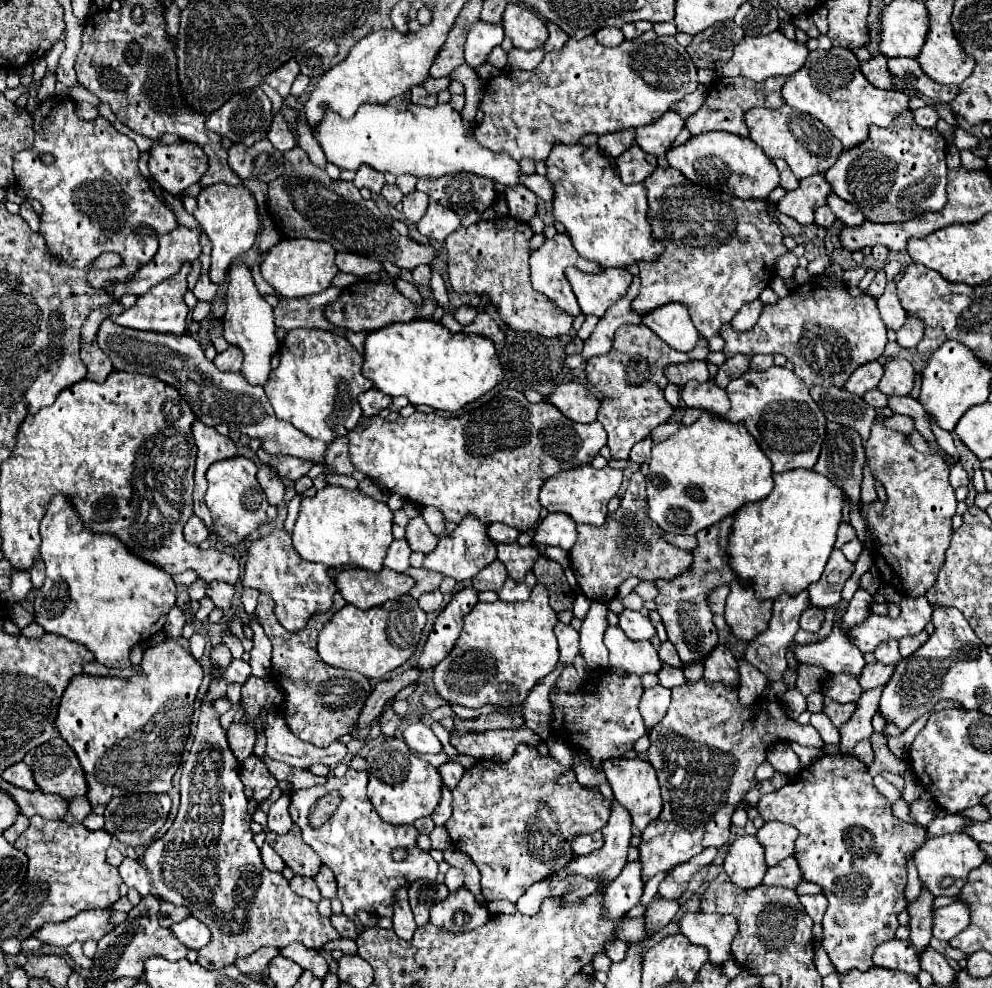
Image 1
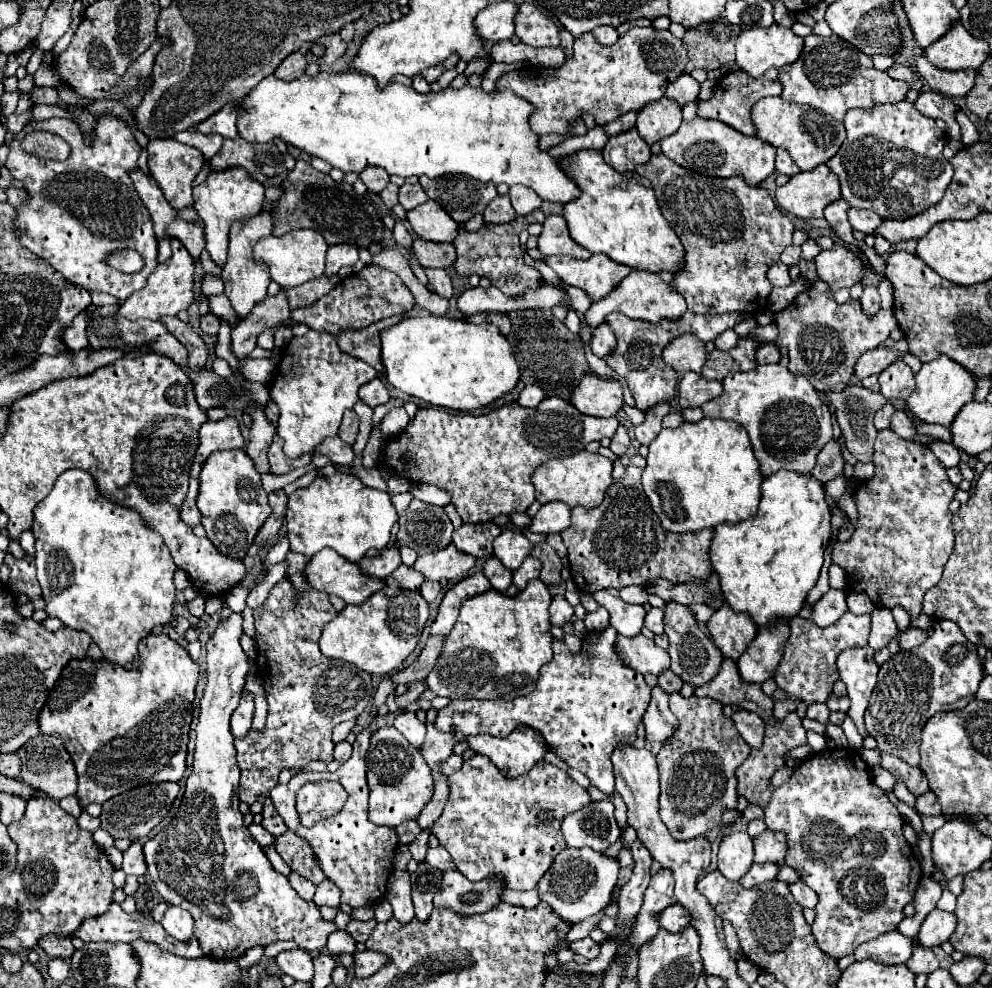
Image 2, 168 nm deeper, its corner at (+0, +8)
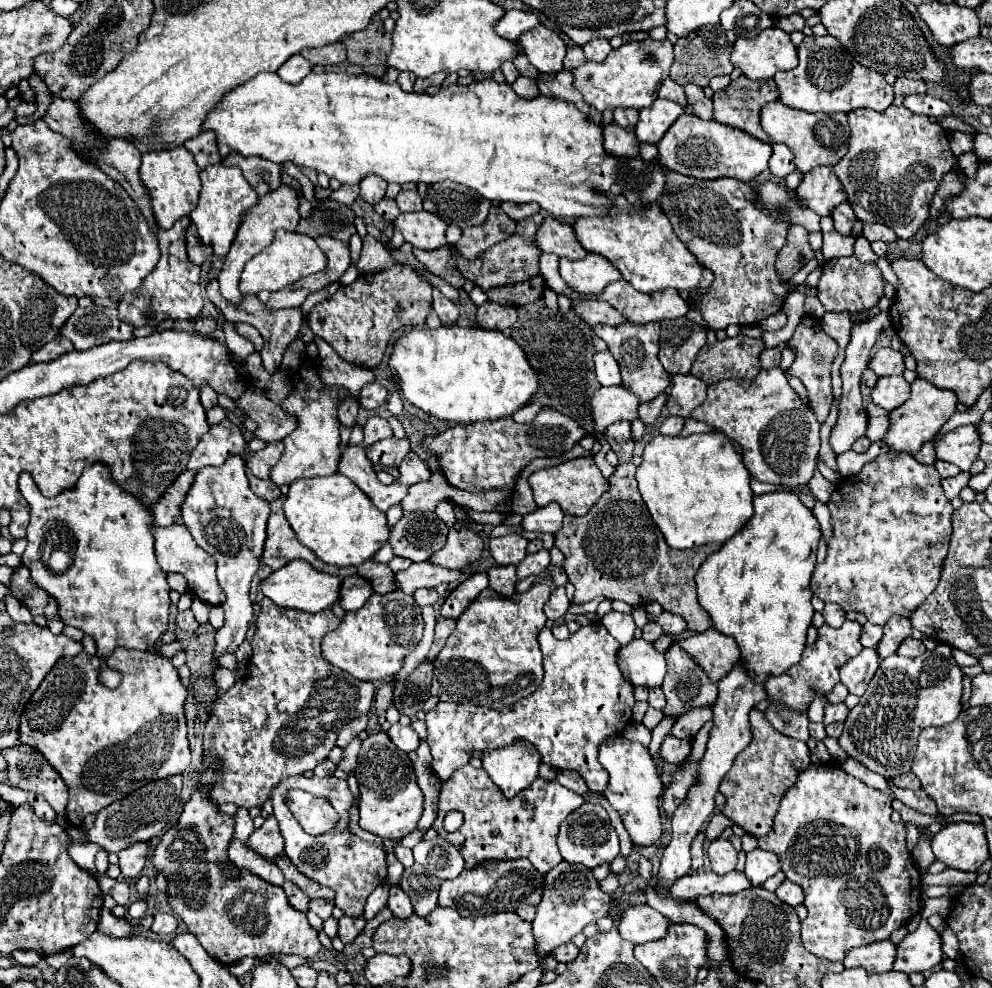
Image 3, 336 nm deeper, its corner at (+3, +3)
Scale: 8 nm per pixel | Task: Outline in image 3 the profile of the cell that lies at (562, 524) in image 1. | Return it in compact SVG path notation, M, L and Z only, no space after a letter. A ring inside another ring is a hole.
M548 504L542 508L536 508L534 512L526 514L522 520L524 530L534 530L534 532L550 532L556 534L562 526L564 512L556 504Z

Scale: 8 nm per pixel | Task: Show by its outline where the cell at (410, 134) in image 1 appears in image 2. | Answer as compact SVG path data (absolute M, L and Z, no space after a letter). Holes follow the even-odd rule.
M347 71L347 73L319 73L319 75L315 75L315 77L303 75L303 77L299 77L299 79L293 79L293 81L281 81L281 79L277 79L275 75L271 75L271 77L265 77L265 79L243 99L243 107L245 107L245 115L239 117L237 129L239 129L239 135L241 135L245 141L251 141L251 143L263 141L263 143L267 143L267 141L271 141L273 137L281 137L285 143L291 143L291 145L295 145L297 149L307 151L309 155L321 157L321 159L327 161L331 167L339 167L343 173L349 173L349 171L361 173L367 165L383 167L389 175L399 175L399 177L403 177L403 179L407 179L407 177L411 177L411 175L415 175L415 177L427 175L427 177L435 179L435 177L441 177L441 175L463 173L463 175L469 175L469 177L479 179L479 181L485 181L485 183L491 181L491 183L495 183L495 185L499 185L499 183L507 183L507 185L521 183L521 185L525 185L525 187L531 187L531 189L533 189L541 199L545 199L545 201L567 203L567 201L579 197L577 185L575 185L571 179L567 179L567 175L563 173L563 169L561 169L561 165L559 165L559 159L553 159L553 157L549 157L547 153L539 151L539 147L537 147L539 137L531 131L531 127L529 127L529 123L527 123L527 117L533 113L533 105L527 103L523 97L517 97L517 95L511 93L511 91L491 91L491 93L485 93L483 89L473 89L473 87L467 87L467 85L465 85L463 89L451 89L451 87L447 87L447 89L441 89L439 93L433 93L433 91L431 91L431 93L421 95L421 93L417 93L413 87L403 87L403 85L399 85L399 83L391 83L391 85L387 85L387 87L381 91L381 89L377 89L377 85L375 85L375 81L373 81L371 77L359 75L359 73L351 73L351 71Z

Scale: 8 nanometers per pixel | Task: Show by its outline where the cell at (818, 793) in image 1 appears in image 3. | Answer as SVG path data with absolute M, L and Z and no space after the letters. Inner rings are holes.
M832 762L810 764L782 798L772 832L758 838L762 850L774 852L780 858L786 878L804 890L808 916L802 920L800 936L804 948L814 956L842 962L850 948L888 940L894 930L918 914L920 878L912 854L906 850L906 826L894 824L890 814L892 806L888 794L866 786L862 780L846 774Z

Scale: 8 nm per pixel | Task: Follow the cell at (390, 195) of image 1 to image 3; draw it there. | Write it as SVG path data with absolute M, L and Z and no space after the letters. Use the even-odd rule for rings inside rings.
M384 198L384 200L380 200L378 204L374 204L374 210L376 210L384 220L388 220L388 222L394 222L396 216L400 214L396 202L390 200L390 198Z

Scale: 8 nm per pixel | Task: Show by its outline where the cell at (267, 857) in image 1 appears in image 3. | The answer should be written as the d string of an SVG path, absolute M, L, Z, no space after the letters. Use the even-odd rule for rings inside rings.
M238 808L238 810L236 810L236 814L232 816L232 820L234 820L234 836L236 836L238 840L246 842L246 840L248 840L248 836L254 832L252 818L250 818L248 810L246 810L246 808Z

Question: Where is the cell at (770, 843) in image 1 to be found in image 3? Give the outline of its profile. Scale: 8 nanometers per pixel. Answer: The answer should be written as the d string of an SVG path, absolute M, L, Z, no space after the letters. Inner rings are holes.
M760 848L746 854L744 874L752 882L752 886L762 886L770 876L780 872L780 860L776 854L764 852Z

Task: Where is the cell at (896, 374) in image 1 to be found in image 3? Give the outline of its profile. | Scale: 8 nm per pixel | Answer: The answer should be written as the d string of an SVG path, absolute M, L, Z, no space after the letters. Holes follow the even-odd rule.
M884 376L872 388L872 400L884 410L894 410L910 398L910 384L904 376Z

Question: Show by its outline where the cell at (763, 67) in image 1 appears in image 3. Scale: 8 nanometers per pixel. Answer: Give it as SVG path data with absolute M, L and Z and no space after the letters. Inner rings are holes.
M768 28L756 38L738 38L730 62L752 80L768 80L780 70L798 66L796 46L780 28Z

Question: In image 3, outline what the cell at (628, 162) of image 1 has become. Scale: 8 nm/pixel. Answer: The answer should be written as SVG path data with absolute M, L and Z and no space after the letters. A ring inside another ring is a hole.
M610 122L604 126L604 148L606 152L614 156L632 158L638 154L638 140L634 136L634 128L622 128L616 126L616 122Z

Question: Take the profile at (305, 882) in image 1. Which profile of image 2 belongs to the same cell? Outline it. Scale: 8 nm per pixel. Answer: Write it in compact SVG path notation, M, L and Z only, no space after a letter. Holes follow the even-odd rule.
M291 873L289 875L289 881L291 881L291 887L299 893L299 897L303 897L305 901L311 901L313 895L315 895L315 885L311 881L307 881L305 877L299 877L297 873Z

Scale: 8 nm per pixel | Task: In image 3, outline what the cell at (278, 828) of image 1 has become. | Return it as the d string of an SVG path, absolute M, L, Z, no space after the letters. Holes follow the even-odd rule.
M270 816L258 830L254 830L254 834L244 842L244 846L260 854L262 858L276 862L276 858L284 854L284 838L278 830L276 818Z

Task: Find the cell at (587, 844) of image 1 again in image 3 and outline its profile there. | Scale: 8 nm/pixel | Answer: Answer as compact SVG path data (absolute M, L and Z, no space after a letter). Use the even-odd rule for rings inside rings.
M584 802L578 810L568 814L568 818L560 824L558 848L566 862L584 864L588 868L596 868L600 864L610 864L620 854L620 842L616 830L610 824L610 818L602 806Z

